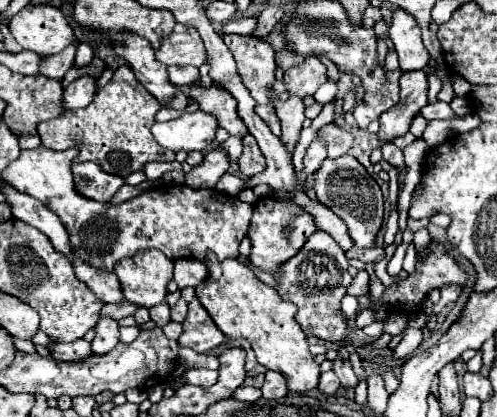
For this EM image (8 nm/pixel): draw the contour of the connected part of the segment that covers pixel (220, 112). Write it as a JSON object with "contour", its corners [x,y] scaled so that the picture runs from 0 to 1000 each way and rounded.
{"contour":[[[390,209],[382,218],[382,233],[390,233],[390,242],[402,252],[402,261],[414,261],[414,266],[431,271],[439,281],[443,300],[463,324],[495,329],[503,319],[495,309],[495,300],[487,300],[487,285],[479,281],[475,242],[471,242],[471,233],[463,233],[463,223],[439,218],[435,209],[423,209],[419,218],[410,218],[406,209]]]}

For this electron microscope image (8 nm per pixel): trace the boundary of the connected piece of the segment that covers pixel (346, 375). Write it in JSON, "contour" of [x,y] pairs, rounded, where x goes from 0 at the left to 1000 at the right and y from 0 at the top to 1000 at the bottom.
{"contour":[[[676,856],[668,890],[680,899],[688,933],[712,933],[712,928],[720,923],[720,904],[716,904],[716,894],[712,894],[704,866],[688,866],[688,861]]]}

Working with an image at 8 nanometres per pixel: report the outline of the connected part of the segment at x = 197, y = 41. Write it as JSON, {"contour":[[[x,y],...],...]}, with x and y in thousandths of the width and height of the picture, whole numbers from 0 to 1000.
{"contour":[[[354,60],[350,79],[326,94],[314,137],[330,156],[402,161],[406,151],[414,151],[414,113],[402,79],[374,60]]]}

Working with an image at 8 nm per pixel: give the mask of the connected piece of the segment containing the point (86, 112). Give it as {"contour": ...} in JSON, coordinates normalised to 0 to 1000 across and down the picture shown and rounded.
{"contour":[[[258,156],[229,170],[229,185],[213,209],[201,209],[181,252],[169,261],[145,261],[125,271],[125,281],[89,290],[76,300],[85,348],[97,357],[157,357],[153,386],[189,386],[213,415],[258,424],[262,415],[286,405],[302,386],[350,386],[354,367],[318,348],[302,319],[314,271],[326,252],[294,223],[290,204],[270,185]]]}

